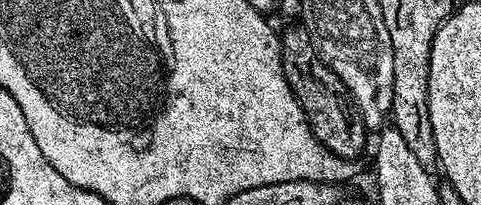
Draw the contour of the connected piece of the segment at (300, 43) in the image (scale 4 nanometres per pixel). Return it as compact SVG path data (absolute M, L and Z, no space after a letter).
M295 22L292 28L282 29L279 45L285 82L289 82L289 90L293 90L295 101L301 106L321 146L328 148L342 160L362 157L363 147L366 146L369 136L368 129L364 128L359 109L356 108L341 78L337 78L335 71L319 56L309 30L303 27L302 23Z

